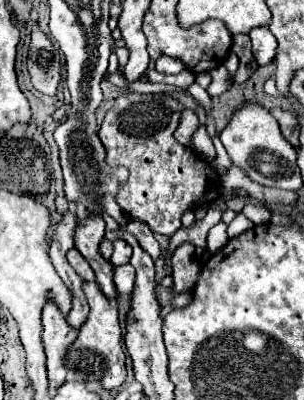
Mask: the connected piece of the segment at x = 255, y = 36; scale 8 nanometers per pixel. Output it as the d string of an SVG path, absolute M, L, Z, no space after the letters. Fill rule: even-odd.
M255 27L249 33L251 43L253 43L253 55L259 65L267 65L273 61L275 51L277 51L277 41L273 33L267 27Z

